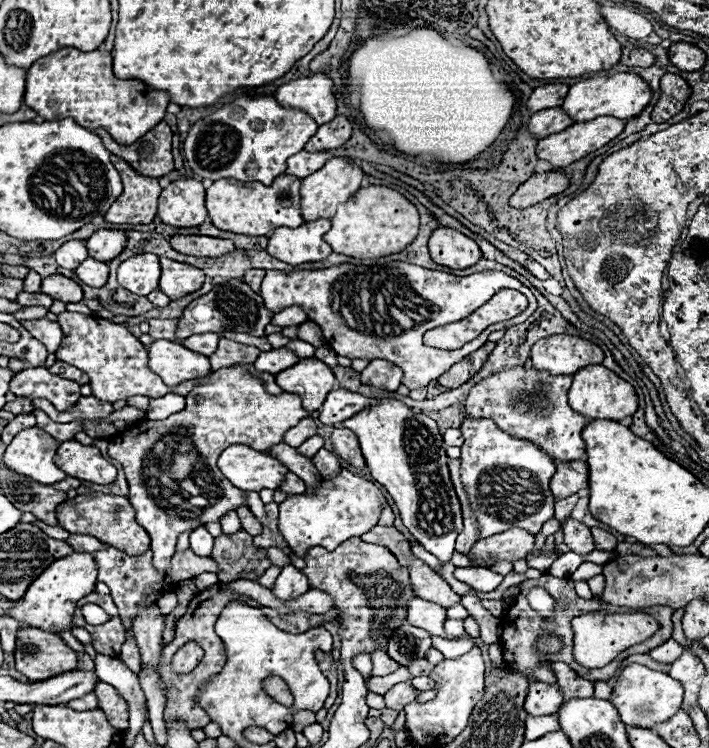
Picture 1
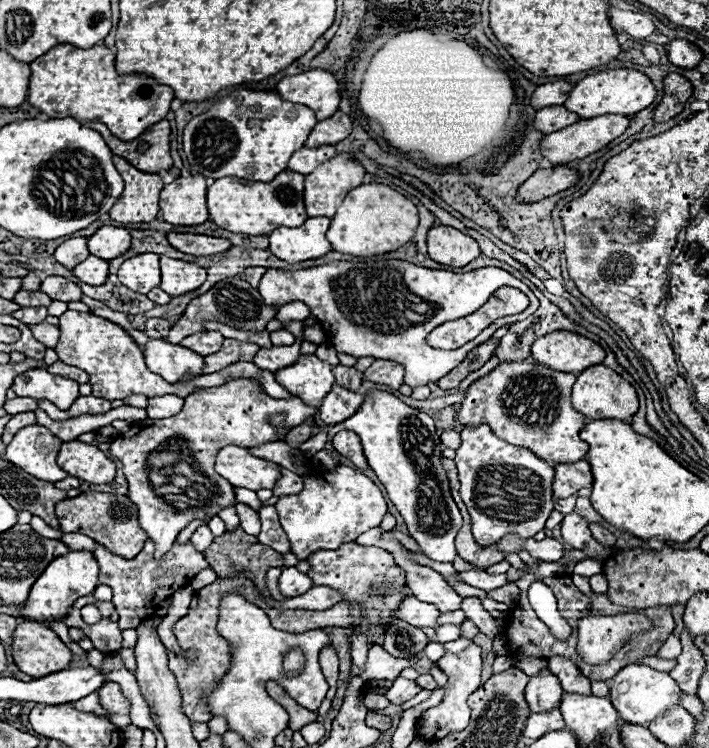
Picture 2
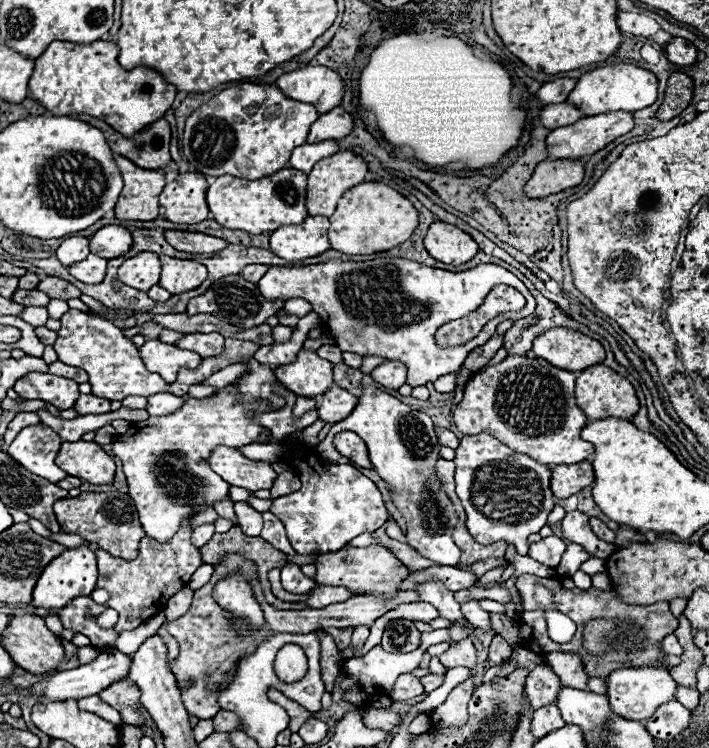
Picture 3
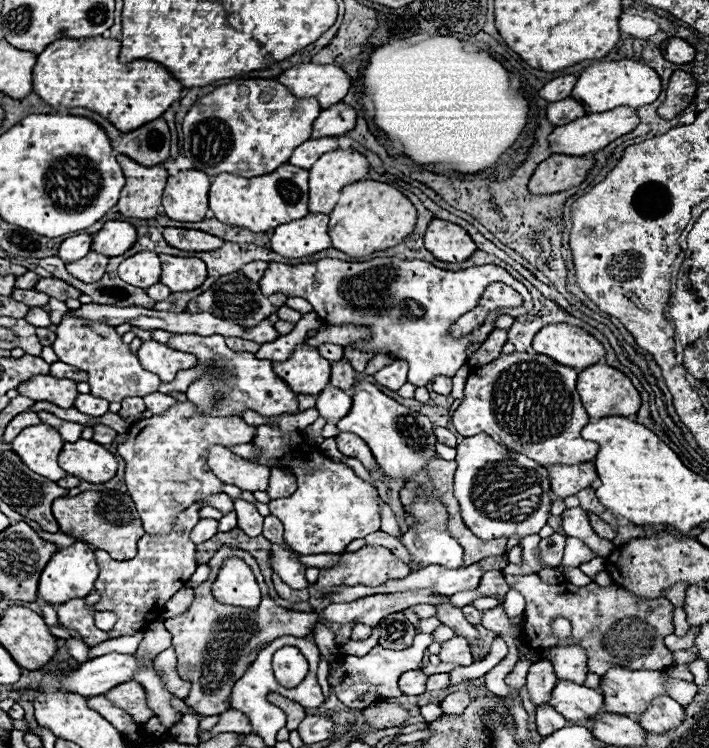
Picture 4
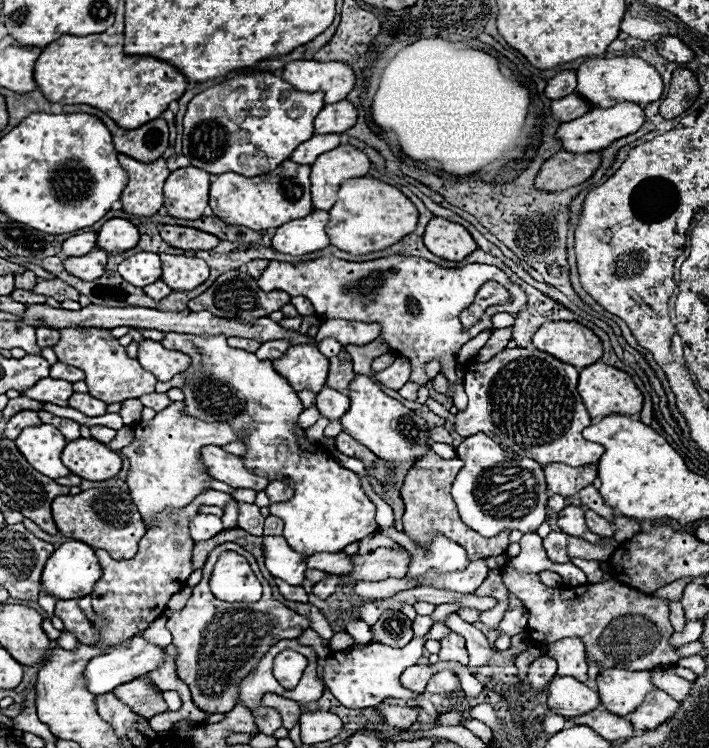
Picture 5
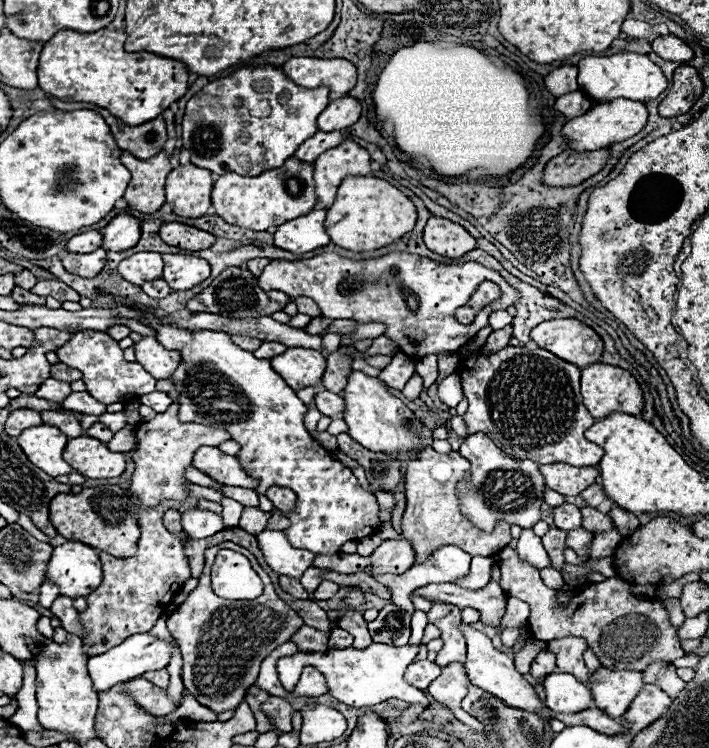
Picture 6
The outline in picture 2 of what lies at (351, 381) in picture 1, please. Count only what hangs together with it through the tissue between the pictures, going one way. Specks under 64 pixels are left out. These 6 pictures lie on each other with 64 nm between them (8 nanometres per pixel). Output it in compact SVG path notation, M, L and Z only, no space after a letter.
M342 364L334 366L334 376L336 376L338 386L342 386L346 390L352 390L352 392L360 388L362 378L364 378L364 374L358 372L356 368L348 368L348 366L342 366Z

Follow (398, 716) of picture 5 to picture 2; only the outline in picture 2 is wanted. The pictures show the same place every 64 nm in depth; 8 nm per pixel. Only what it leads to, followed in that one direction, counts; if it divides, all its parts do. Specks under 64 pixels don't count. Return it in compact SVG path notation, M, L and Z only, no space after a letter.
M368 712L368 716L366 716L366 724L384 732L384 730L388 730L388 728L392 726L392 718L390 718L390 716L384 716L384 714Z

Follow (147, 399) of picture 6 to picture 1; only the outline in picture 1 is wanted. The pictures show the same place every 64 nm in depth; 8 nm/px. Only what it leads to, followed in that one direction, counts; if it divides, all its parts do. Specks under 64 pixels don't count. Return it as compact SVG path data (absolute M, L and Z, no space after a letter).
M166 394L162 398L152 398L150 408L148 408L148 418L164 420L164 416L180 412L182 408L184 408L184 396L178 396L178 394Z

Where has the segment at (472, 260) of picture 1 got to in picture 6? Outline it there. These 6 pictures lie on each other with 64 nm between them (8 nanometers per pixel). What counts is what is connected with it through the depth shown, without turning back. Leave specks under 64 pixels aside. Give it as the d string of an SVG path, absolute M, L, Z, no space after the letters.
M432 216L424 228L424 244L442 256L460 258L476 248L476 240L456 222Z

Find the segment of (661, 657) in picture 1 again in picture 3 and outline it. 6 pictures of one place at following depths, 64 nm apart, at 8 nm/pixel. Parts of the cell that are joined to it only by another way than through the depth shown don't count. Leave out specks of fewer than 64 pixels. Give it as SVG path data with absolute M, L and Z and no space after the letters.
M670 634L670 636L666 636L666 638L664 638L662 648L664 648L664 652L666 652L666 654L674 654L674 656L680 656L680 654L684 652L684 648L678 644L678 640L676 640L676 636L674 636L674 634Z

